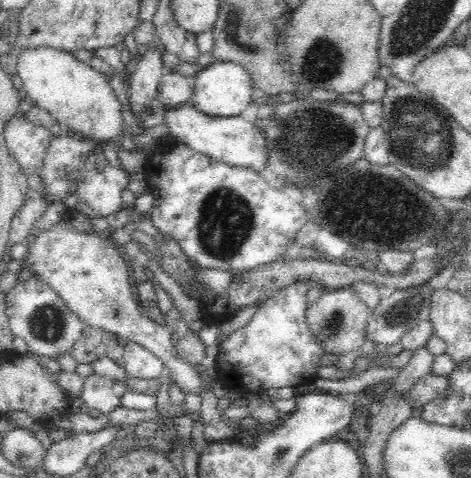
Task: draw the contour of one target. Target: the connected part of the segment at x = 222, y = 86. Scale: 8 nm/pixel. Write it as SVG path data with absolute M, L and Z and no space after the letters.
M216 59L208 66L201 67L195 79L190 103L196 110L210 116L243 115L243 111L253 102L257 93L251 76L244 70L244 67L235 62Z

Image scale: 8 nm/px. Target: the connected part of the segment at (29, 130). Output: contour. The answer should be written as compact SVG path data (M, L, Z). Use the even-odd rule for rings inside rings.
M17 112L6 125L5 139L9 151L27 177L40 176L51 137L46 127L34 125Z

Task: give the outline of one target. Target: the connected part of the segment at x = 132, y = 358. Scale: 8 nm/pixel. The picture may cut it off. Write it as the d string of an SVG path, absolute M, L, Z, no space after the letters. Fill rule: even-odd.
M138 343L123 346L123 359L127 376L132 378L158 378L165 372L162 361Z

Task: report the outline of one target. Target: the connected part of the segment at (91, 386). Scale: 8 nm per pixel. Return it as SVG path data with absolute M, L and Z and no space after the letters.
M94 372L84 376L83 379L81 396L89 408L96 408L101 413L108 415L119 406L120 397L112 391L112 380Z

